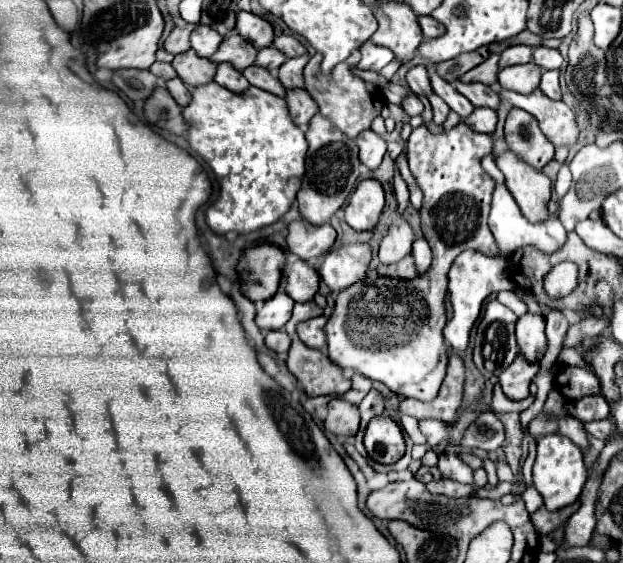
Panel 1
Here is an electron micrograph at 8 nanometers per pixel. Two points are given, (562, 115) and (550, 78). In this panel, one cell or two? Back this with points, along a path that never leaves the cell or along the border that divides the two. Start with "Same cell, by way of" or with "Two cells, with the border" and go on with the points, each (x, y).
Two cells, with the border (539, 88), (541, 89), (541, 91), (543, 91), (543, 93), (545, 93), (545, 95), (548, 95), (552, 100), (561, 100)

